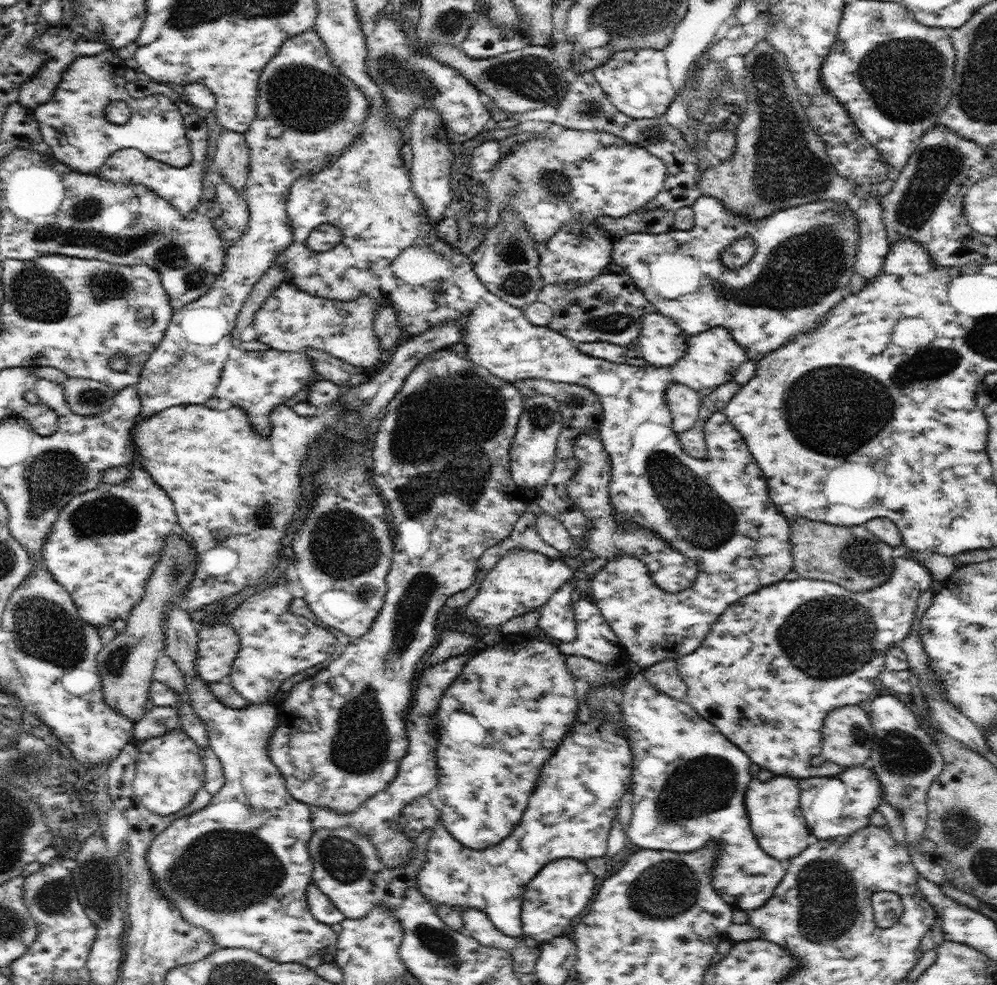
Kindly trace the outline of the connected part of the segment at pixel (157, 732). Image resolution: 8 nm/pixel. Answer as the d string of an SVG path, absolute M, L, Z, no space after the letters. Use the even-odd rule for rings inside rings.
M152 706L134 726L134 739L143 741L152 736L162 736L171 728L180 728L180 712L175 707Z

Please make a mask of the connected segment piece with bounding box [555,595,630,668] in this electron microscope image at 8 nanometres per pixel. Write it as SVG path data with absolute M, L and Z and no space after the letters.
M576 596L573 603L575 610L575 619L577 624L577 637L572 642L563 643L562 641L555 644L558 650L566 657L569 655L579 655L596 661L608 667L619 667L630 663L630 657L621 643L621 640L615 635L610 625L604 620L597 604L591 601L588 596Z

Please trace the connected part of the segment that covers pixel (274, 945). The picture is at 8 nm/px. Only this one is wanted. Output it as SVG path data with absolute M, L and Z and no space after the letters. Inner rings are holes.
M187 590L179 600L167 604L165 615L166 655L180 667L186 679L186 698L206 728L209 746L223 766L225 784L206 808L173 820L152 841L146 858L159 891L179 908L188 924L211 932L220 946L253 950L268 960L300 963L315 969L335 960L338 935L330 925L320 923L307 906L308 885L313 882L313 858L309 840L315 831L309 805L288 793L282 773L268 756L267 744L280 722L280 709L272 702L249 704L244 710L228 708L218 700L209 684L194 668L199 641L199 624L190 618ZM298 900L298 908L288 908Z

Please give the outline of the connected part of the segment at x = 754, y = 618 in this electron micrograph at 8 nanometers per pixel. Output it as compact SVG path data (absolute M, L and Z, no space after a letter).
M897 552L895 553L894 564L890 580L864 592L854 592L830 581L800 577L792 581L784 579L778 584L770 584L770 586L765 586L759 591L737 600L718 617L718 620L713 624L711 631L704 637L698 649L694 650L691 655L679 657L675 660L679 676L687 687L687 695L684 701L699 716L702 716L702 719L714 724L714 727L718 728L730 742L741 748L742 752L745 752L753 763L758 764L762 769L771 771L774 775L788 775L800 780L812 778L813 776L843 777L847 773L844 767L820 758L823 720L836 708L859 705L863 700L868 699L869 694L878 685L879 675L885 670L885 653L890 648L896 648L896 645L899 646L900 642L909 635L915 610L917 609L917 600L921 592L925 591L933 583L930 571L925 567L925 564L915 560L913 556Z

